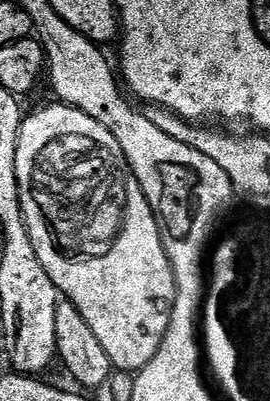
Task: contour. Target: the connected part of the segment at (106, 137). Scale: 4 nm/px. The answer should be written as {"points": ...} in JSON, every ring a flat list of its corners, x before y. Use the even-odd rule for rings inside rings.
{"points":[[55,104,29,112,20,124,16,166,26,227,56,292,82,311,113,366,120,371,139,371,154,359,166,327,170,327,176,298,174,271,160,238,156,214,138,179,134,179,118,139,98,119,90,119,73,105]]}

